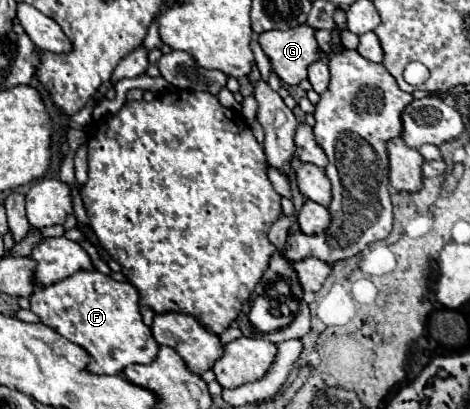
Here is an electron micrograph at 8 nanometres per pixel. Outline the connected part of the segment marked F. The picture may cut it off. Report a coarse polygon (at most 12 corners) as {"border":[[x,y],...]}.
{"border":[[78,271],[30,303],[116,375],[160,345],[132,283]]}

